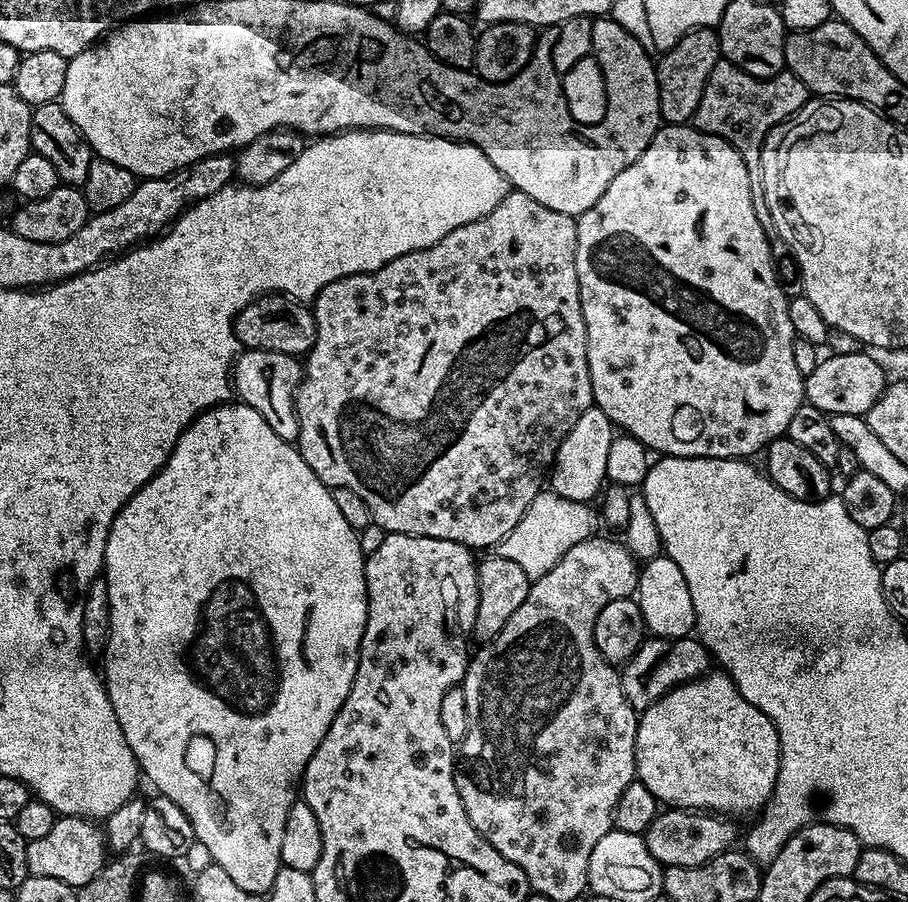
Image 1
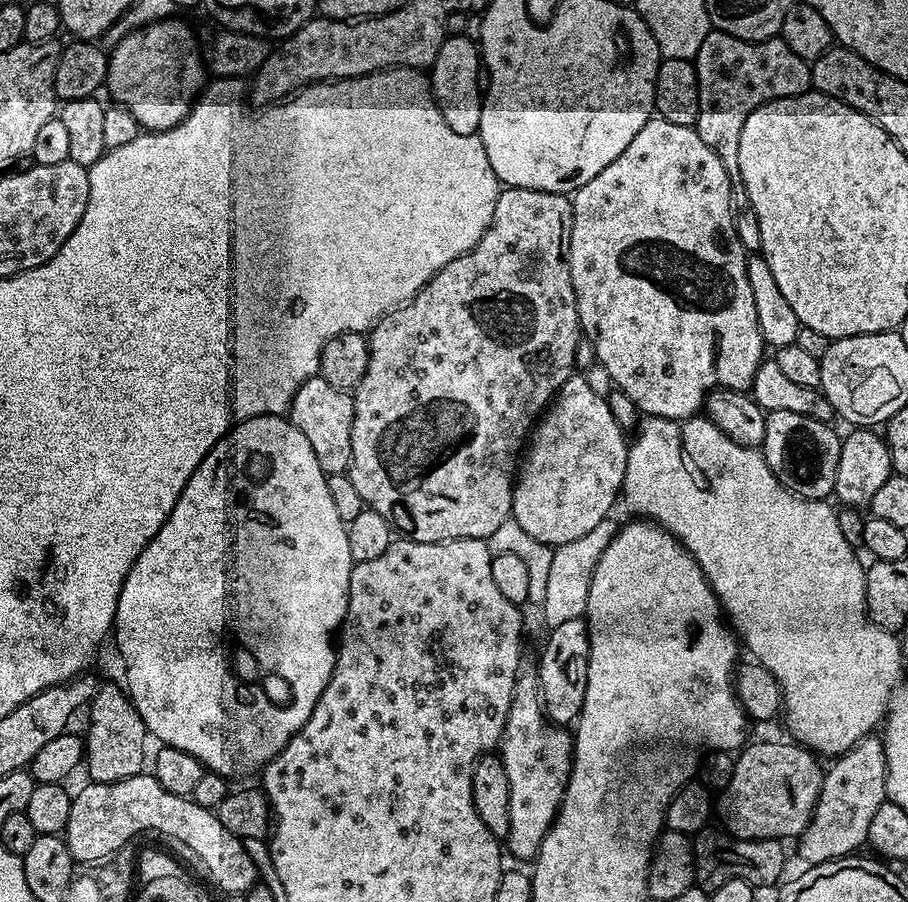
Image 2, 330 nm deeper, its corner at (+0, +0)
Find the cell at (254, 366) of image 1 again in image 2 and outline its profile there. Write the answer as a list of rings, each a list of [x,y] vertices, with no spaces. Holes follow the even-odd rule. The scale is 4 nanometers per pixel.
[[[319,374],[311,376],[294,394],[290,409],[290,419],[298,430],[306,437],[314,449],[314,458],[318,458],[318,466],[322,466],[327,477],[334,474],[345,474],[350,462],[350,426],[354,422],[354,402],[345,389],[330,386],[326,378]]]

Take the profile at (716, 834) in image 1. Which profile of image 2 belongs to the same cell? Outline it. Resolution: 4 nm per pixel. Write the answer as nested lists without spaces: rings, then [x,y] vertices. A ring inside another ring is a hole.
[[[780,740],[752,743],[739,749],[732,775],[723,785],[724,793],[715,801],[715,815],[724,823],[723,831],[739,840],[784,842],[787,836],[798,838],[806,830],[818,802],[825,769],[820,768],[821,761],[802,744],[783,744]]]

